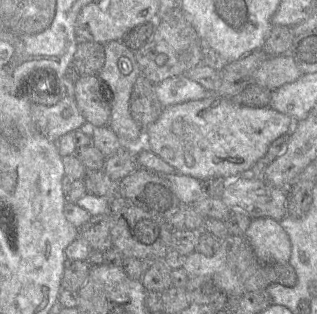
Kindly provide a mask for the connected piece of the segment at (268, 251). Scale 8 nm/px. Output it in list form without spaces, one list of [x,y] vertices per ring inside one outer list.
[[[271,218],[252,219],[244,237],[264,264],[287,264],[291,242],[280,223]]]

